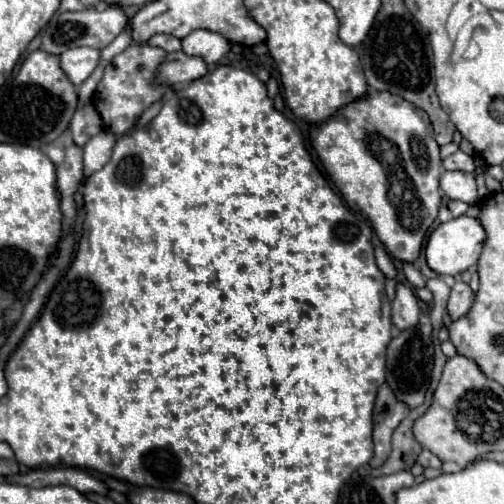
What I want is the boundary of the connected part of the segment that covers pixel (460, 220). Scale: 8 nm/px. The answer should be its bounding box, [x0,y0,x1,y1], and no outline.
[426,215,486,275]

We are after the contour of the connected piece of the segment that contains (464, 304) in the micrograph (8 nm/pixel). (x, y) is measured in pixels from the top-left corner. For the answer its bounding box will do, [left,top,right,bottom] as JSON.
[448,281,474,319]

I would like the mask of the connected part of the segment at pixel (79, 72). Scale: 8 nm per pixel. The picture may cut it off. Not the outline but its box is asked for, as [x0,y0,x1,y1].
[60,49,100,87]

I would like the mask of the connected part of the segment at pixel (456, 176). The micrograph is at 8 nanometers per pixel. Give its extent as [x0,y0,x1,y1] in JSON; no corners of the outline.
[440,171,476,205]

